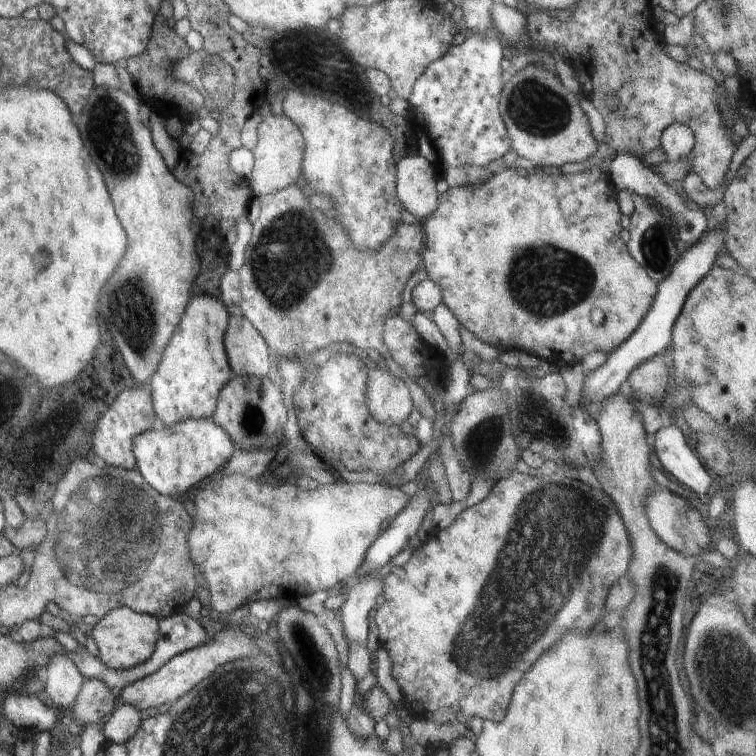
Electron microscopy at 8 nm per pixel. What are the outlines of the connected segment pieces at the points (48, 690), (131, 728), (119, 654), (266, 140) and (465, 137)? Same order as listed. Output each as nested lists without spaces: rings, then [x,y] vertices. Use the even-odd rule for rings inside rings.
[[[60,652],[50,656],[48,666],[38,671],[38,676],[44,681],[43,695],[51,704],[56,704],[59,713],[72,712],[76,696],[85,682],[76,664]]]
[[[118,703],[112,714],[104,720],[102,730],[108,742],[121,744],[134,736],[140,724],[140,710],[136,710],[130,704]]]
[[[120,606],[100,618],[92,633],[98,646],[97,658],[113,670],[127,670],[146,662],[154,653],[159,638],[159,619],[152,614],[134,612],[128,606]]]
[[[267,108],[260,109],[263,116],[257,132],[257,143],[253,148],[255,158],[248,182],[254,194],[273,193],[296,184],[302,175],[302,161],[305,142],[300,129],[286,115],[270,116]]]
[[[497,31],[469,32],[452,44],[442,58],[434,60],[414,84],[408,100],[414,120],[424,126],[445,168],[466,164],[486,167],[510,151],[510,140],[499,114],[502,52]]]

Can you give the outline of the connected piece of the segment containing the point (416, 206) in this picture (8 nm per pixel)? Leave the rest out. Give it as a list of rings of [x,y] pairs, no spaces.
[[[412,152],[396,164],[398,200],[420,222],[437,208],[436,183],[433,165],[422,154]]]

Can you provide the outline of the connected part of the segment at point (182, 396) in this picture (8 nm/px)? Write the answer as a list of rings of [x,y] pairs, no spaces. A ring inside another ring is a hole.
[[[210,295],[191,297],[147,385],[158,424],[168,427],[186,418],[214,417],[218,394],[232,377],[224,340],[230,317],[226,309],[222,300]]]

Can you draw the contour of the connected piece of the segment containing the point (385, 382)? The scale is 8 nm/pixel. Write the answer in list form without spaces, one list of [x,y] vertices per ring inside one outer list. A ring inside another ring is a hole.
[[[382,367],[368,374],[368,410],[378,422],[400,427],[409,418],[414,404],[406,384],[386,370],[388,368]]]

